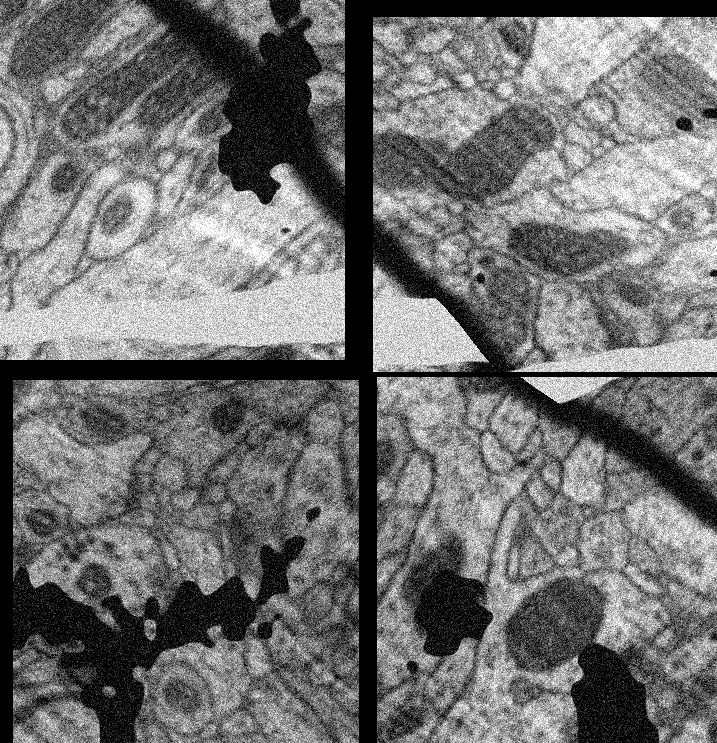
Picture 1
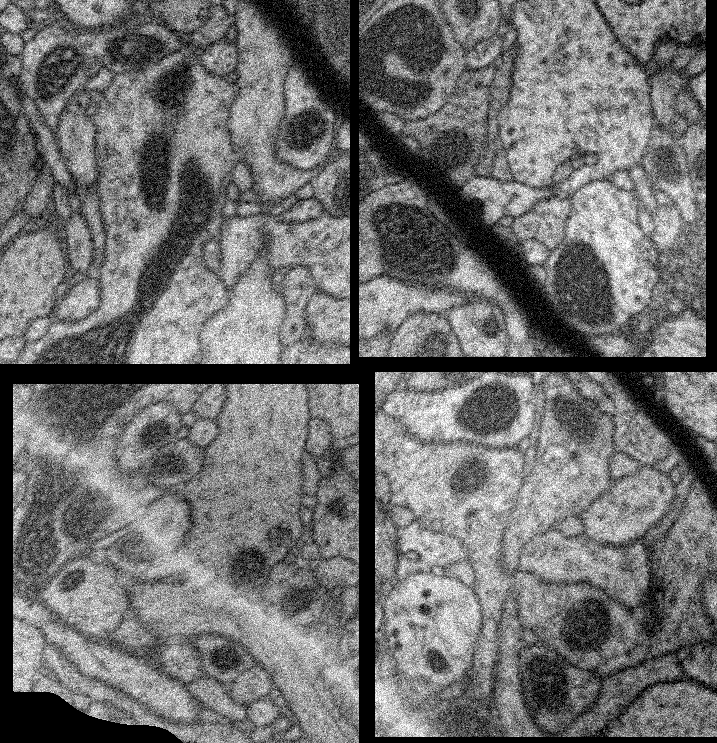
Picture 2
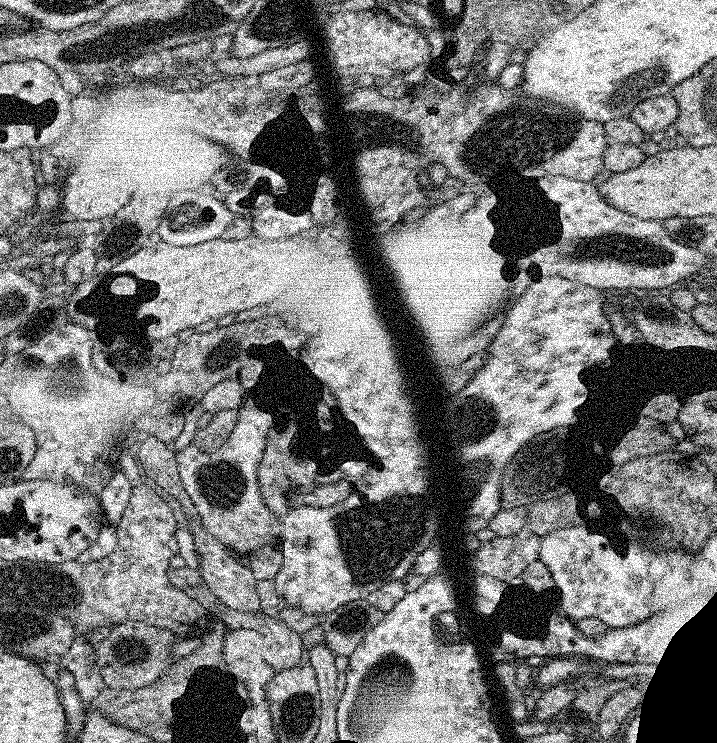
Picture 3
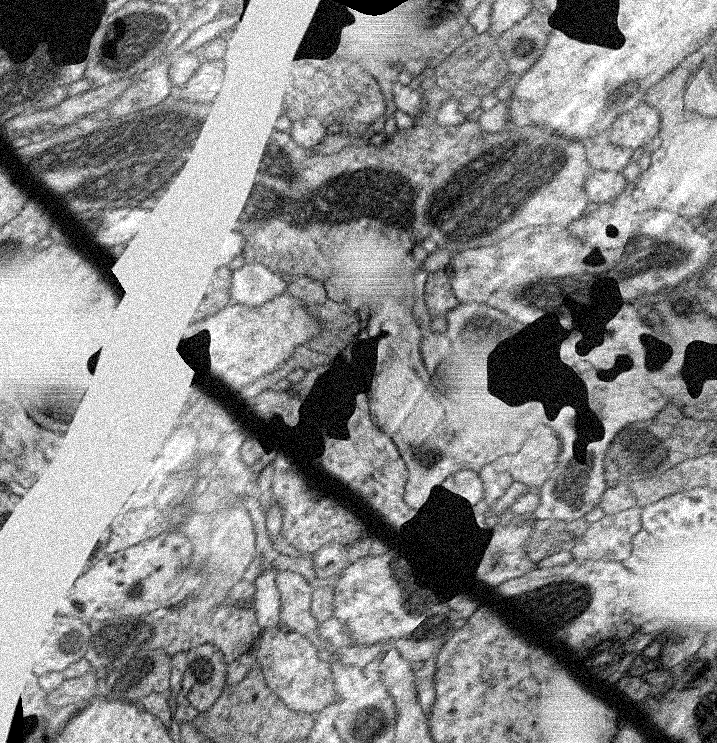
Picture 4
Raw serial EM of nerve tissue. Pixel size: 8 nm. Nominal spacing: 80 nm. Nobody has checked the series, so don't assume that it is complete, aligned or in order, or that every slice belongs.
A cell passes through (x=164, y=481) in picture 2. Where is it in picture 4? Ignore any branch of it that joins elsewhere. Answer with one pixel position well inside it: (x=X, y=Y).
(x=209, y=298)

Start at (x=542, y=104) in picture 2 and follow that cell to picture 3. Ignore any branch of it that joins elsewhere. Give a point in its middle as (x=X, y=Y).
(x=595, y=575)

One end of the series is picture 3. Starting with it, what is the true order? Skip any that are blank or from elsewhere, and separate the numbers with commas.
3, 4, 1, 2

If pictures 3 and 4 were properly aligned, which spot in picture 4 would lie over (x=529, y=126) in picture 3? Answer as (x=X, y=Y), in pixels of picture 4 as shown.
(x=501, y=178)

